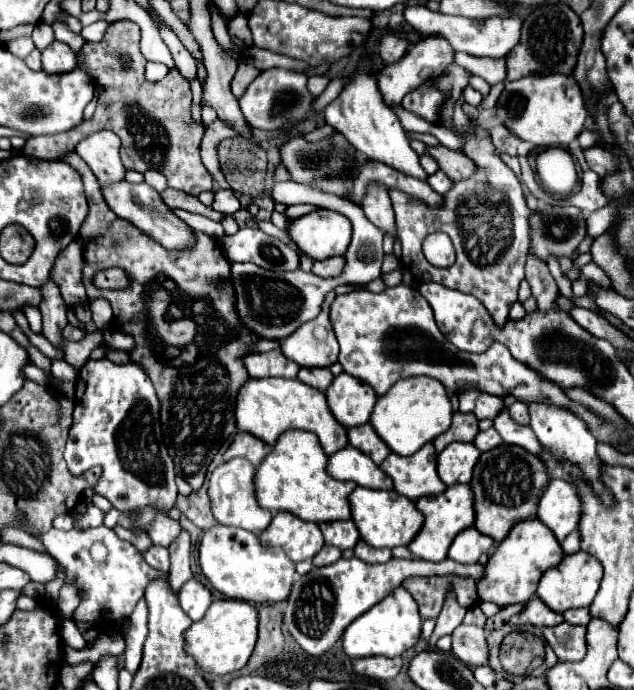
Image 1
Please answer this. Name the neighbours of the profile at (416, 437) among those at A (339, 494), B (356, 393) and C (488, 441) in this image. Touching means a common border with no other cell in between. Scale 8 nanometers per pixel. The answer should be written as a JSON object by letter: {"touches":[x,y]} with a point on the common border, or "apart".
{"A":"apart","B":{"touches":[372,408]},"C":"apart"}

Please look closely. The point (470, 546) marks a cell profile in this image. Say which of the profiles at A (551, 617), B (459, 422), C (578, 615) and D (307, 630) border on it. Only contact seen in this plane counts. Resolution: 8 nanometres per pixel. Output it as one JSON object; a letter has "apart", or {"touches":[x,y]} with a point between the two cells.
{"A":"apart","B":"apart","C":"apart","D":{"touches":[462,563]}}

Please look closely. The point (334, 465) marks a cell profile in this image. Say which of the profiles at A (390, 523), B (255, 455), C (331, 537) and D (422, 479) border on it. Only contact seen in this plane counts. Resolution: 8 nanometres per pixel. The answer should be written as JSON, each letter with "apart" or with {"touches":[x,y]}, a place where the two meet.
{"A":{"touches":[374,489]},"B":"apart","C":"apart","D":{"touches":[387,475]}}

